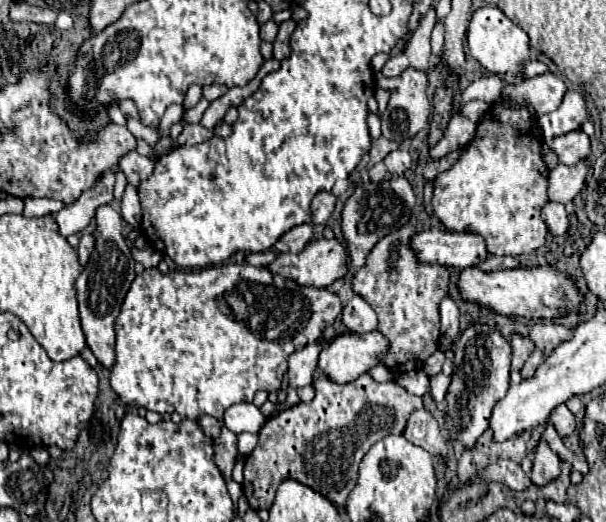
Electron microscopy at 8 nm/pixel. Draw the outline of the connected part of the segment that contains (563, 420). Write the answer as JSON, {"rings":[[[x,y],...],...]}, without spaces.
{"rings":[[[558,405],[558,407],[552,411],[550,423],[554,425],[554,429],[558,431],[560,437],[568,437],[568,435],[572,435],[572,431],[576,429],[574,415],[568,411],[566,405]]]}

